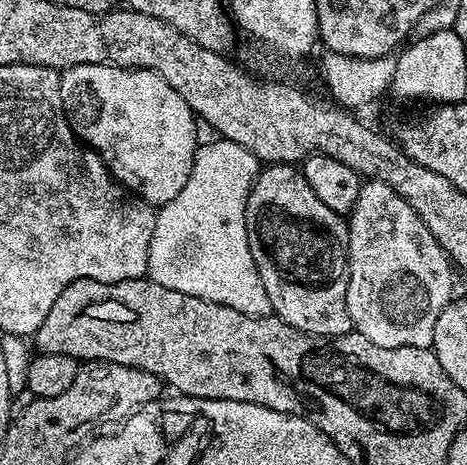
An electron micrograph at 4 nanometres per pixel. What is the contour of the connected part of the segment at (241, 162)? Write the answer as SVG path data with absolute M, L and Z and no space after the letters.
M223 138L212 139L216 140L209 144L201 143L197 147L190 178L186 178L186 186L182 186L177 196L157 211L154 238L150 238L148 276L170 290L230 306L230 310L242 310L242 314L271 316L273 311L270 297L266 294L266 286L262 286L258 266L250 254L246 230L248 195L252 193L252 184L261 171L262 164L254 153L238 142Z

